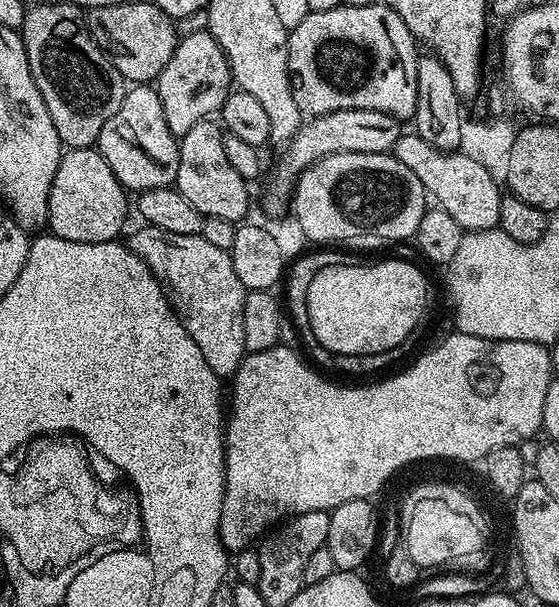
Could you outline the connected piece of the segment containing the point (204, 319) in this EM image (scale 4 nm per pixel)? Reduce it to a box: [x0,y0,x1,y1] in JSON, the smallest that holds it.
[128,224,247,379]

